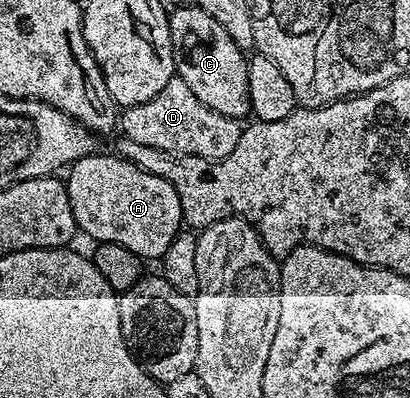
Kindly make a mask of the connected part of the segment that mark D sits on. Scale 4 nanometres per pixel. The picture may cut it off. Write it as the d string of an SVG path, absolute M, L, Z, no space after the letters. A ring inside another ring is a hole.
M177 78L170 80L168 86L156 94L156 98L127 108L120 116L120 132L125 139L177 156L199 156L209 160L228 158L228 154L236 150L242 130L243 125L239 121L218 114L200 102L200 98L192 94L188 82Z

